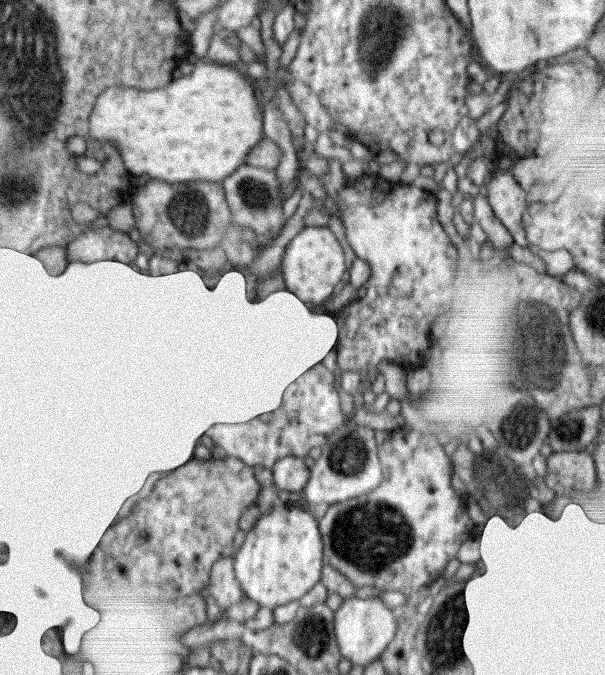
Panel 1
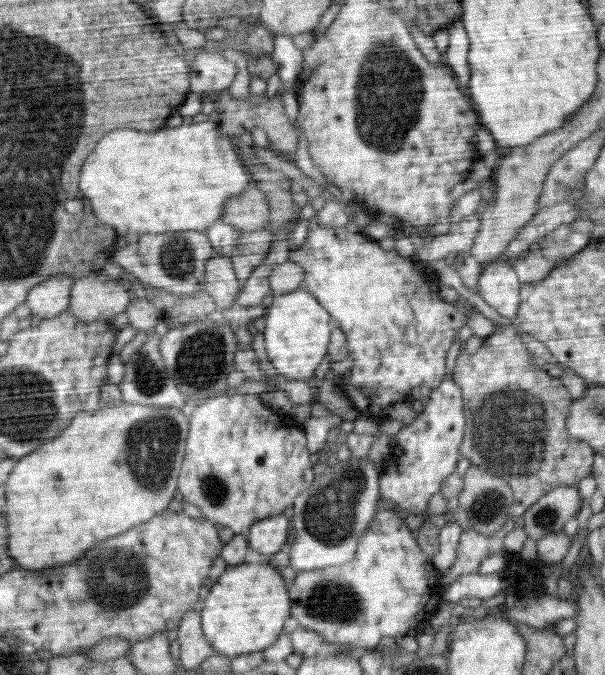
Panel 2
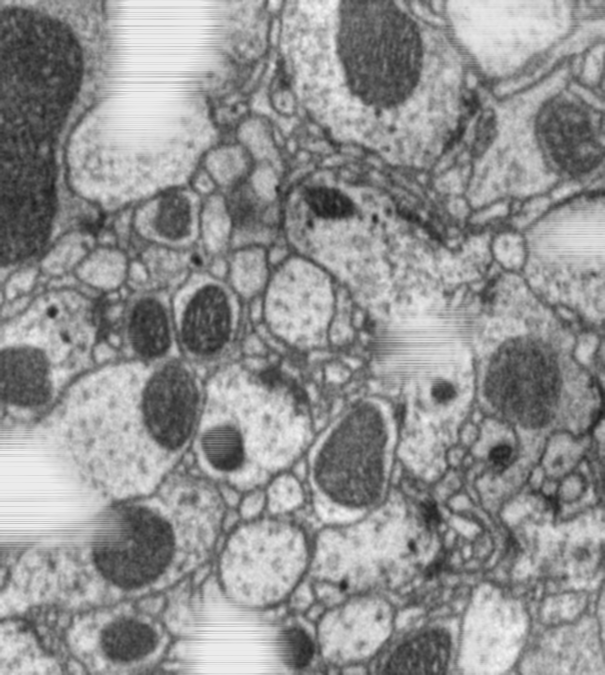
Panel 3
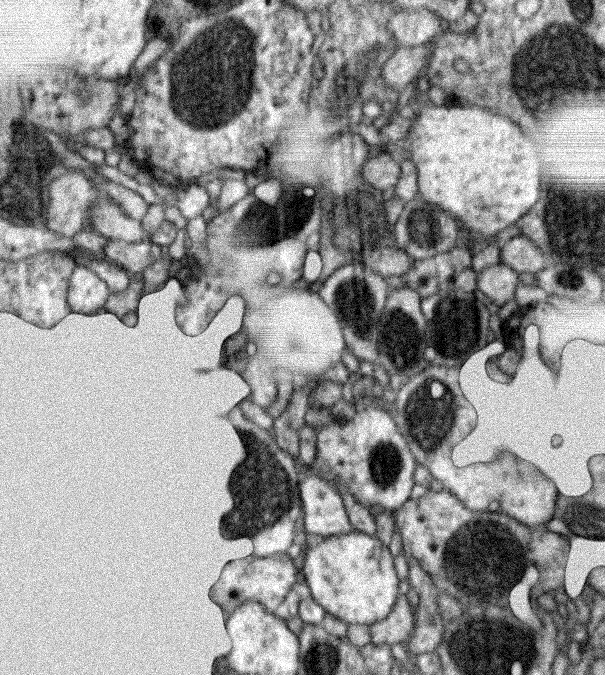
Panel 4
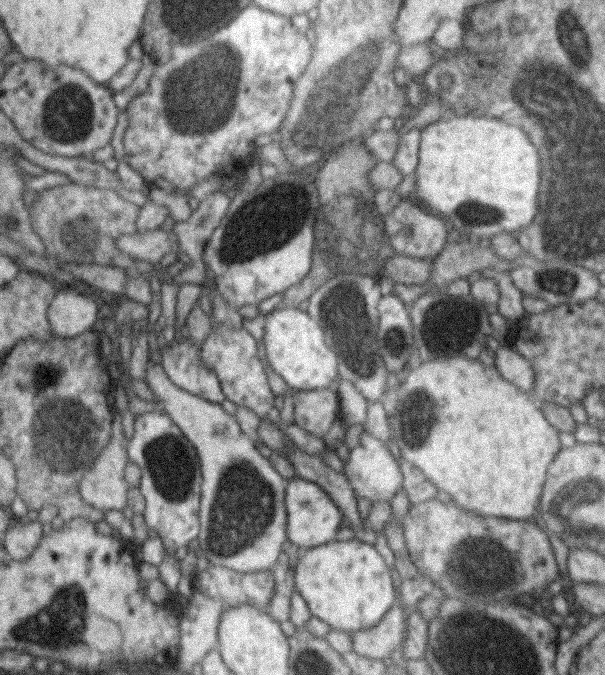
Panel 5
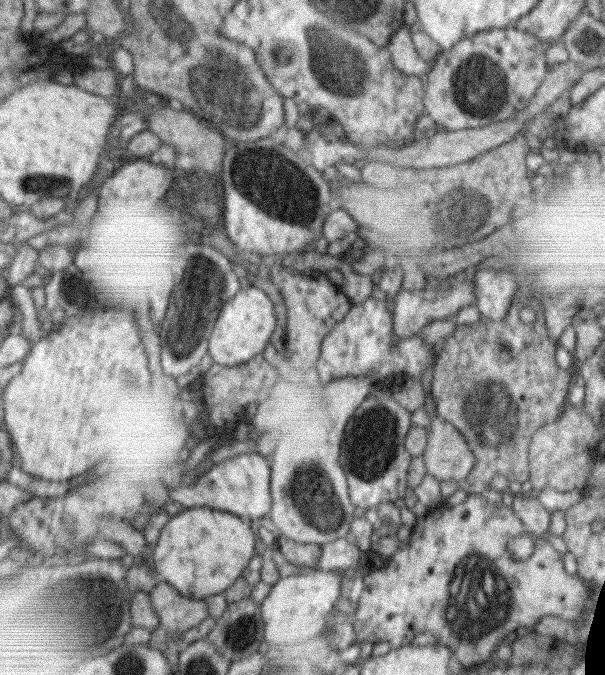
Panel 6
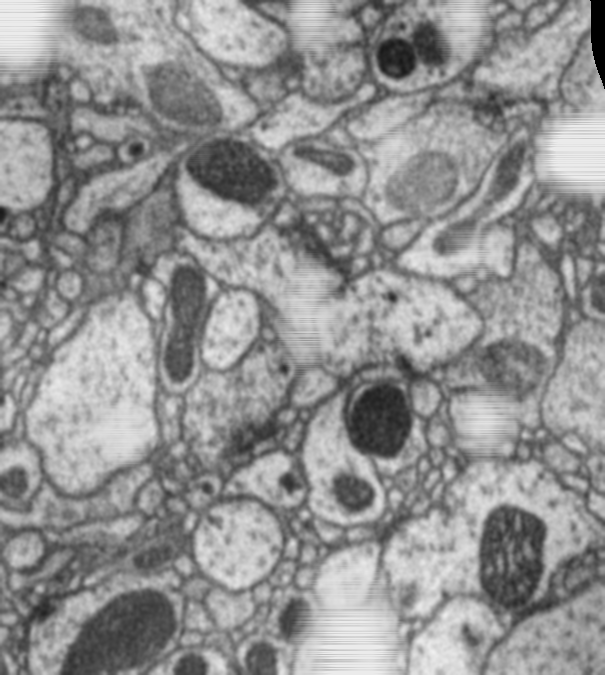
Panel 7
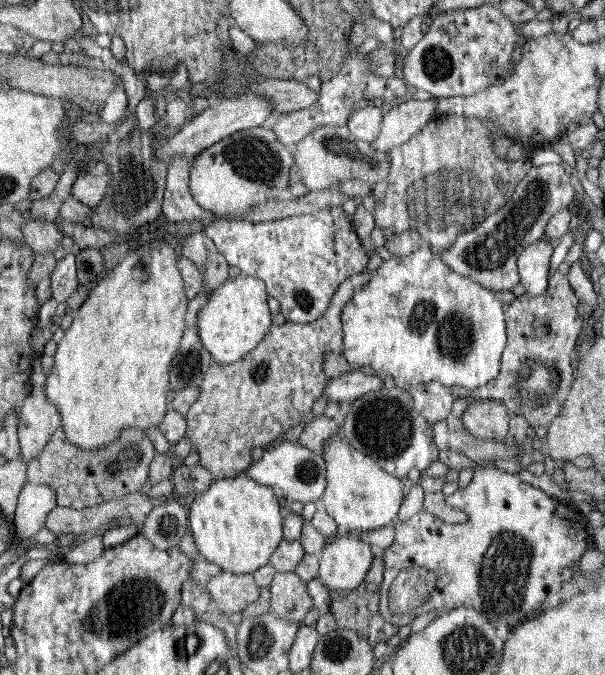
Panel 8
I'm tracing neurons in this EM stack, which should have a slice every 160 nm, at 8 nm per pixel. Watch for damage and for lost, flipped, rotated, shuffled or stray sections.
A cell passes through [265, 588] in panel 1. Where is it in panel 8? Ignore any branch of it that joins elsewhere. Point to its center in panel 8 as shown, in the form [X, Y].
[238, 524]

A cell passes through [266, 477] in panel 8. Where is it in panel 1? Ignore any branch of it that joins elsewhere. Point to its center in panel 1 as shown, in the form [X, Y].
[291, 475]

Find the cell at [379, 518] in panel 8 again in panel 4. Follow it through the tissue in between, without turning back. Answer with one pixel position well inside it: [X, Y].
[254, 487]

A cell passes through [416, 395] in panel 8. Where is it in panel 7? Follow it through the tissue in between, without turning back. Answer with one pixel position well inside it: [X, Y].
[425, 397]

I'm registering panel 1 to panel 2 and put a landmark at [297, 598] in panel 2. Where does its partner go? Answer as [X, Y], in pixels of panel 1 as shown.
[328, 532]

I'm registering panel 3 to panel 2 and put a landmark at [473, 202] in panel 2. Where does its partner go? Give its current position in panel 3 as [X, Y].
[475, 154]

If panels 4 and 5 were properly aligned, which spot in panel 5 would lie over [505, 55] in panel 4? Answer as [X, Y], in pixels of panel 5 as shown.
[483, 65]

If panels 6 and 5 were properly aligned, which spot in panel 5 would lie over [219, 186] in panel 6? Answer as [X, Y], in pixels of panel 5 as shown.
[334, 213]

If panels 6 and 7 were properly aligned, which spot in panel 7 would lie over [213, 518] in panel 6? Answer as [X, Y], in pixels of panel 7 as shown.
[248, 516]

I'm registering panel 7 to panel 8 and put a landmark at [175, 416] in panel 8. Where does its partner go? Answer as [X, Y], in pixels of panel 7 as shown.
[159, 432]

